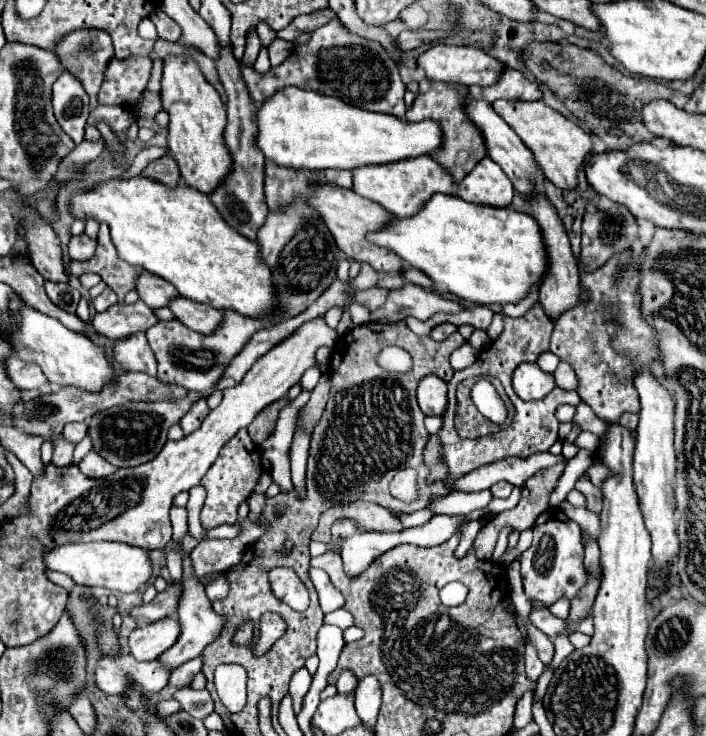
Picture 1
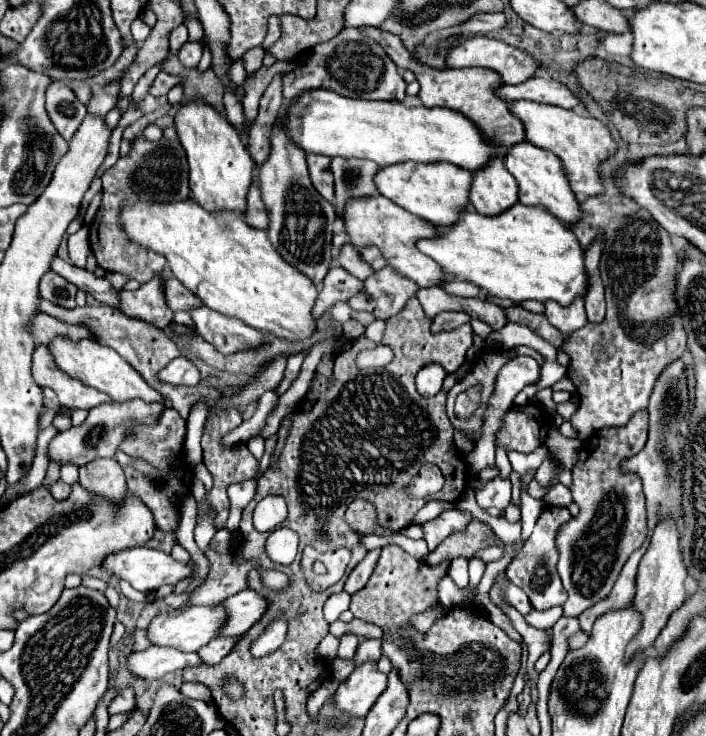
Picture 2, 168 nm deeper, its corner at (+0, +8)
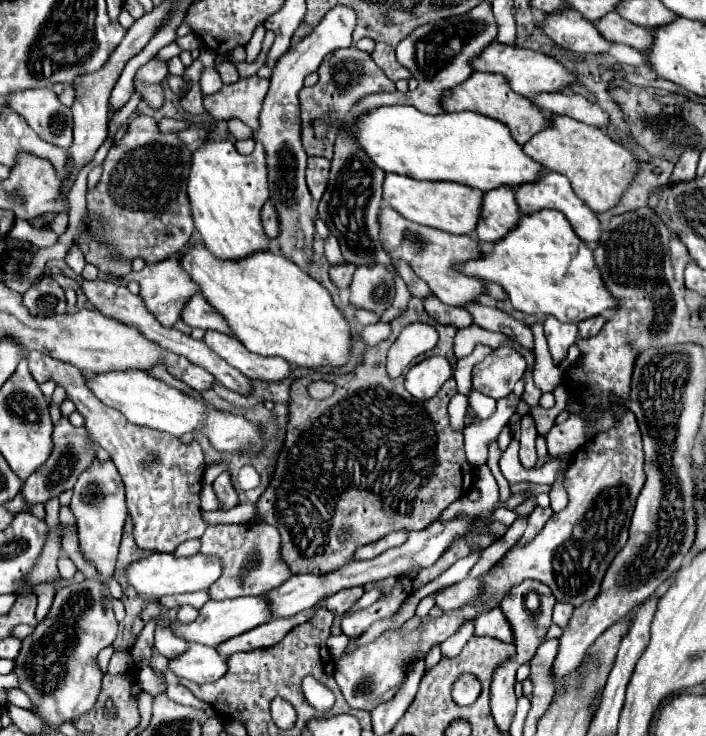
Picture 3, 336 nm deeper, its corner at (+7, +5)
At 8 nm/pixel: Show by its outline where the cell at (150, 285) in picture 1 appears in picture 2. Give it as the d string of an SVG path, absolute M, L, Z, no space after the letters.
M175 277L163 279L163 293L165 293L167 307L171 311L187 311L187 309L201 305L201 301L189 289L183 289L181 281L175 279Z

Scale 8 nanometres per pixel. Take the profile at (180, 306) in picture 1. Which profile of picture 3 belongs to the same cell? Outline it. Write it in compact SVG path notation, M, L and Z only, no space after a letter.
M206 332L204 342L222 356L230 366L240 370L250 380L264 380L264 382L280 382L290 376L292 366L282 358L264 358L252 354L240 344L240 340L230 338L220 332Z

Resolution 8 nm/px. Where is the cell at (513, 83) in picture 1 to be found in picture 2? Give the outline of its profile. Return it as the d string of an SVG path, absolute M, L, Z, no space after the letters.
M531 77L531 81L519 85L499 85L495 93L503 97L507 103L517 99L529 99L529 101L559 105L565 109L579 107L579 99L565 85L545 77Z

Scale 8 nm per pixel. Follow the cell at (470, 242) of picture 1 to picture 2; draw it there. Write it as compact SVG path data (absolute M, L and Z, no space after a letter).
M515 203L507 211L487 217L461 209L459 221L439 229L435 239L417 241L417 249L429 255L449 277L469 281L487 295L511 299L557 301L569 305L587 289L583 249L575 235L543 207Z

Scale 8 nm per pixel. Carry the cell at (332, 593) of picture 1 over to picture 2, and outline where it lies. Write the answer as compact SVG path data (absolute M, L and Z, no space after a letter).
M345 591L333 593L333 595L325 601L325 619L327 619L329 623L333 623L333 621L337 621L339 615L341 615L343 611L347 611L347 609L349 609L349 595L347 595Z

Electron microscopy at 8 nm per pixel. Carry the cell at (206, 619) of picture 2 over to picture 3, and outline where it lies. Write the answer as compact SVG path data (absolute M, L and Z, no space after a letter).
M242 596L230 600L210 600L200 608L198 618L192 624L174 622L174 632L186 642L198 642L204 646L218 646L234 636L240 636L260 624L266 624L272 618L270 602L264 596Z

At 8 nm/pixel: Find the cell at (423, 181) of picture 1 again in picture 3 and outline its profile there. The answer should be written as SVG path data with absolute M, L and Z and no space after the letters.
M386 174L384 178L384 204L392 206L404 218L416 224L446 230L450 234L470 234L476 230L476 224L480 218L482 196L484 196L482 192L476 192L464 184L420 182L420 180L412 180L410 176L400 176L400 174Z

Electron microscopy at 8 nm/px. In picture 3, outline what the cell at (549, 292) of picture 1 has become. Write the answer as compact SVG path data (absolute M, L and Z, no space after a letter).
M548 316L544 322L544 334L548 340L548 348L552 354L554 366L562 364L568 354L568 348L578 340L578 326L576 324L562 324L554 316Z

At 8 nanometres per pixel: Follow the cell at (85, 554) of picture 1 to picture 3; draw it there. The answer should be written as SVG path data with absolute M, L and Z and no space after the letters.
M150 554L148 558L130 564L126 570L128 584L140 594L150 600L166 596L166 594L186 594L186 592L198 592L208 590L220 576L224 566L220 564L220 558L208 556L208 554L194 554L188 558L178 558L174 554Z

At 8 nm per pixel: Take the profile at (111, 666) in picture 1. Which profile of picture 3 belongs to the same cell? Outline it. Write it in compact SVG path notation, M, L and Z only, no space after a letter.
M192 644L182 656L170 660L168 666L176 676L202 684L222 678L224 672L228 670L228 660L220 656L214 648Z

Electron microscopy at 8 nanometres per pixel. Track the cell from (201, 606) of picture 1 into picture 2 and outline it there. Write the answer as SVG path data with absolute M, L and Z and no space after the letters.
M239 591L237 595L229 597L227 601L219 603L227 609L227 625L219 629L221 637L239 637L243 635L255 621L261 619L267 601L253 591Z

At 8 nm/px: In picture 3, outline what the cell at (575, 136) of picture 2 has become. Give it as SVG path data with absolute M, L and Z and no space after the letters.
M552 116L552 126L540 130L532 140L528 140L524 152L544 168L564 174L574 192L596 214L614 208L638 174L638 158L628 148L614 142L600 128L592 128L568 116Z

